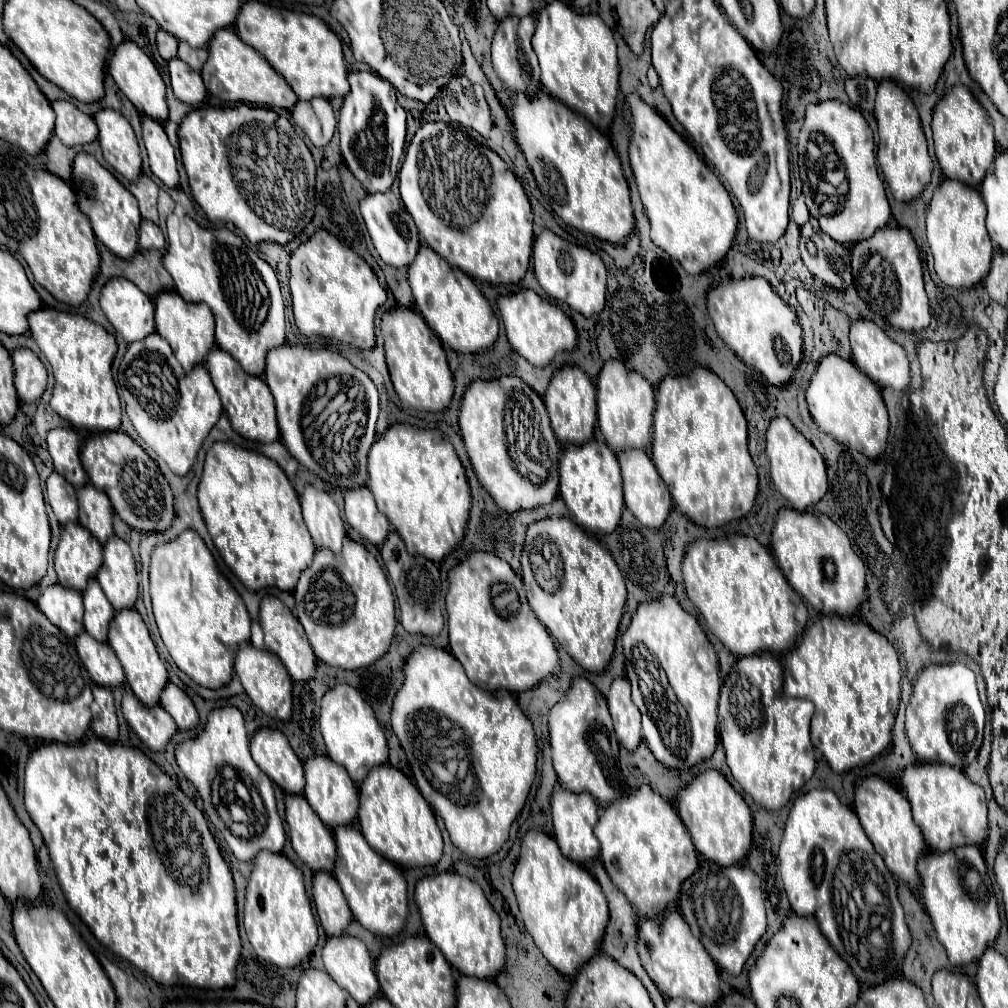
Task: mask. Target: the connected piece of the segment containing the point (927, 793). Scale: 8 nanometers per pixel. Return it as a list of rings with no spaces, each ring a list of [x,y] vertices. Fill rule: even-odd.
[[[917,763],[903,769],[901,785],[913,809],[913,821],[921,827],[923,837],[933,851],[945,853],[961,845],[985,843],[989,831],[985,793],[979,785],[969,781],[961,769],[939,763]]]

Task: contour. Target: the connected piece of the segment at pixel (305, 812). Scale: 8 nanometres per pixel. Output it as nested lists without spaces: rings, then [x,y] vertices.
[[[287,795],[287,825],[289,839],[297,853],[297,857],[313,871],[331,873],[335,867],[335,839],[333,831],[329,831],[321,819],[315,815],[311,805],[303,795]]]

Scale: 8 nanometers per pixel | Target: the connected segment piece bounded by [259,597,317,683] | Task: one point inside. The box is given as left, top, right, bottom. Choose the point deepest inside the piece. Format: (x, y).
(284, 636)

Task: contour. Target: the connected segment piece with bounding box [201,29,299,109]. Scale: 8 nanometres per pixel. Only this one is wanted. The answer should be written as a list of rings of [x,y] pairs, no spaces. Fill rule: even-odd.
[[[219,29],[213,35],[209,41],[209,59],[201,69],[201,77],[207,91],[221,101],[281,109],[291,109],[299,101],[289,83],[251,45],[243,43],[233,29]]]

